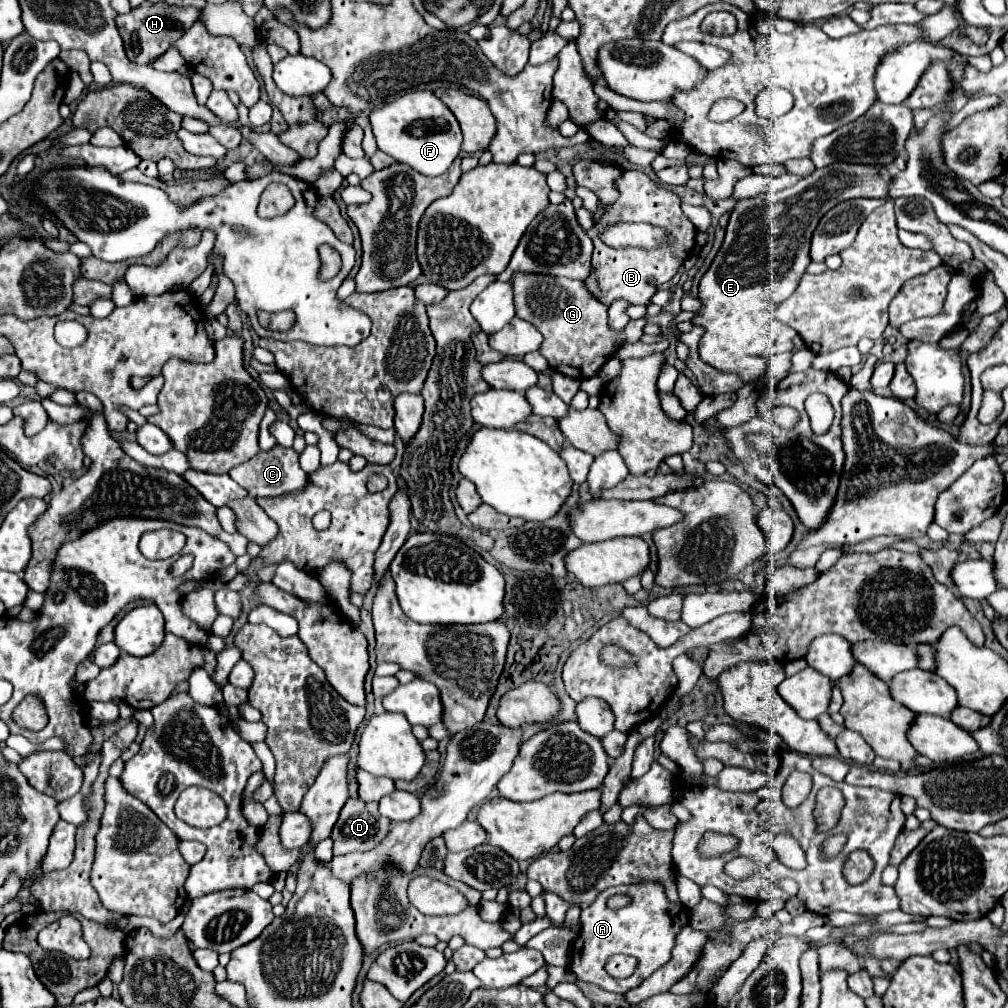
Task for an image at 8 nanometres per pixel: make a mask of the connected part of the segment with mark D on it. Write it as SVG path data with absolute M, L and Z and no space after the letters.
M348 799L338 823L332 831L334 855L346 855L352 851L370 851L390 831L390 819L382 817L376 803L362 799Z

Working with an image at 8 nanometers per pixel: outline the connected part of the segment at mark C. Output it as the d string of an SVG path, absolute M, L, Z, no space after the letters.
M276 445L270 451L260 451L248 463L242 463L242 467L238 467L234 471L234 481L240 487L244 487L246 491L250 491L250 495L254 495L254 497L280 497L284 493L292 493L292 491L302 489L308 483L308 475L300 469L298 453L294 449L286 449L286 447Z

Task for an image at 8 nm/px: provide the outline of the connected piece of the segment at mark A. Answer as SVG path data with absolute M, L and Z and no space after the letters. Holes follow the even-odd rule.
M658 881L610 887L598 893L598 899L582 911L582 929L572 945L572 971L578 975L578 979L584 979L586 983L594 983L606 991L626 993L628 989L640 985L670 959L670 951L674 949L674 939L678 931L690 923L688 915L690 911L684 905L668 901L664 887ZM616 893L628 895L632 903L622 909L608 909L606 899ZM616 953L632 955L638 959L636 971L626 979L616 979L604 969L608 959Z

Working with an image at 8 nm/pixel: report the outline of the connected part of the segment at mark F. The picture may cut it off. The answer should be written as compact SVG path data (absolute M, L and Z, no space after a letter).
M411 90L402 93L384 107L370 113L372 131L378 149L394 157L398 163L406 163L422 175L442 175L450 163L458 157L462 145L460 125L450 109L430 90Z

